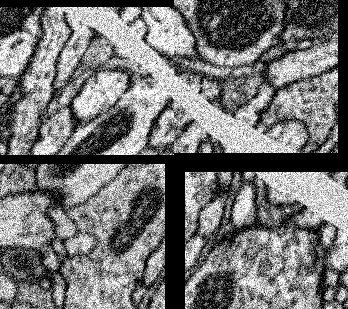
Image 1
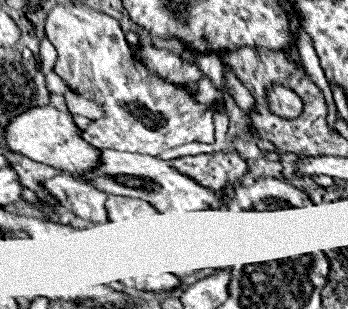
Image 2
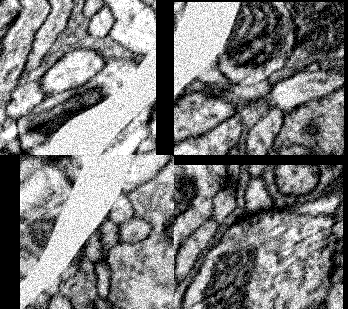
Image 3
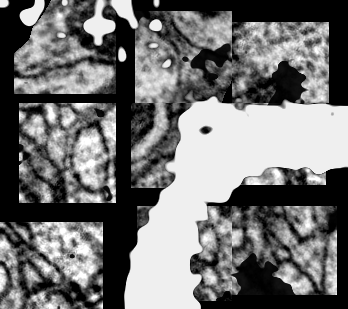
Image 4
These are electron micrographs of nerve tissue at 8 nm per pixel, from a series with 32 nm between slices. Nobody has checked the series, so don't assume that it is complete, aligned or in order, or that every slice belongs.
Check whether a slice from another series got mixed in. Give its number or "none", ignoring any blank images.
none

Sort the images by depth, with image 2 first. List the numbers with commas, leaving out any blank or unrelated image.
2, 4, 1, 3

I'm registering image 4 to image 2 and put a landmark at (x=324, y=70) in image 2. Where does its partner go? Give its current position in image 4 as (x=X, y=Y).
(x=35, y=248)

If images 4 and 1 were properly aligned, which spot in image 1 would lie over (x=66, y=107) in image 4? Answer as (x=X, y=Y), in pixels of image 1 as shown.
(x=144, y=25)

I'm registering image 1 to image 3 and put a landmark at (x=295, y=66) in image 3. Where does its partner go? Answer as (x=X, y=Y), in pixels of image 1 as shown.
(x=285, y=43)

